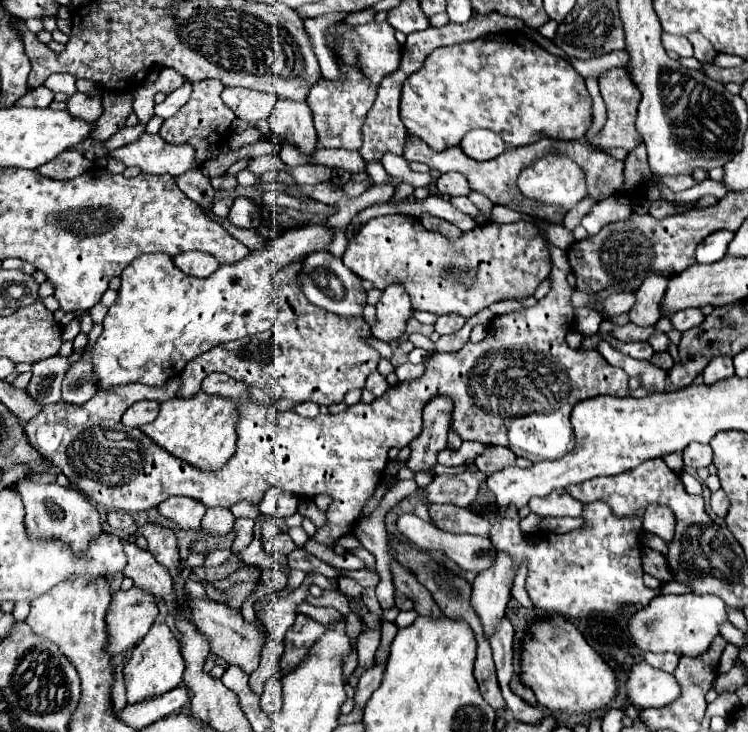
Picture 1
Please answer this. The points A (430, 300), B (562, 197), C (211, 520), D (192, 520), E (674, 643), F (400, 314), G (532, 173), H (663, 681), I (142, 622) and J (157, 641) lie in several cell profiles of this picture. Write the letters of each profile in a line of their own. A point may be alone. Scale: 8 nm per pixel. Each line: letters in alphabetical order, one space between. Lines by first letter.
A
B G
C
D
E
F
H
I
J

